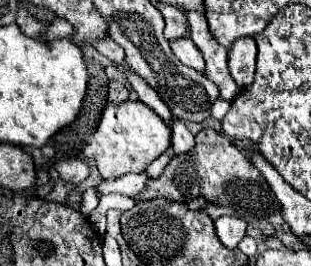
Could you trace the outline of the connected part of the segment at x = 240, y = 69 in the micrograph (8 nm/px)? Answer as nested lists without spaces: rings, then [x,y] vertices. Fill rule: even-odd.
[[[239,37],[233,43],[233,49],[229,49],[227,57],[229,73],[239,87],[247,87],[249,83],[253,83],[255,57],[257,57],[257,47],[253,37]]]

